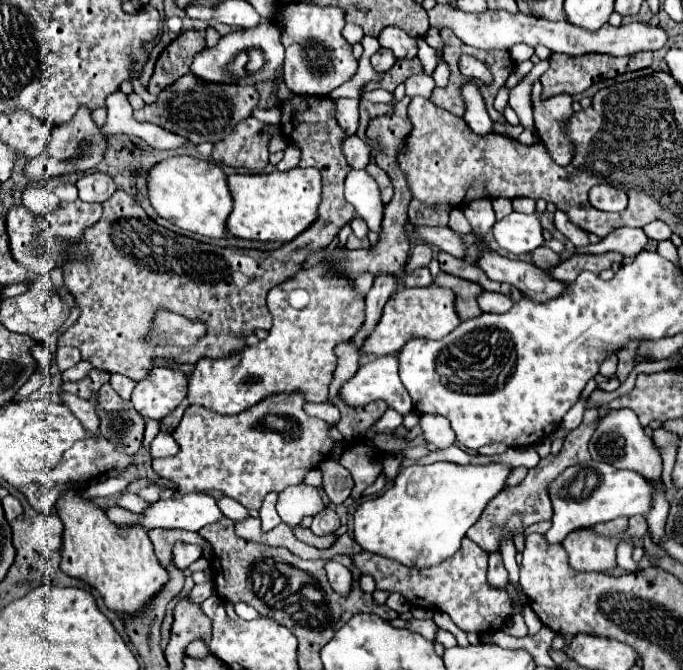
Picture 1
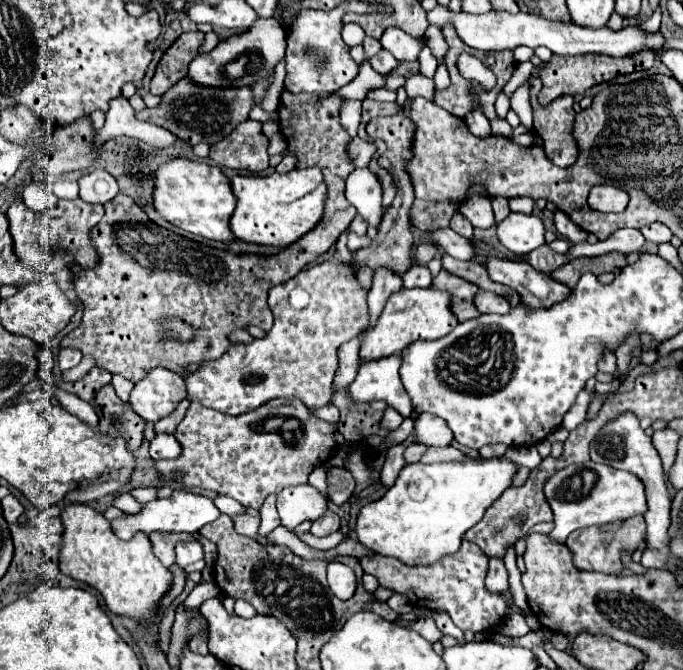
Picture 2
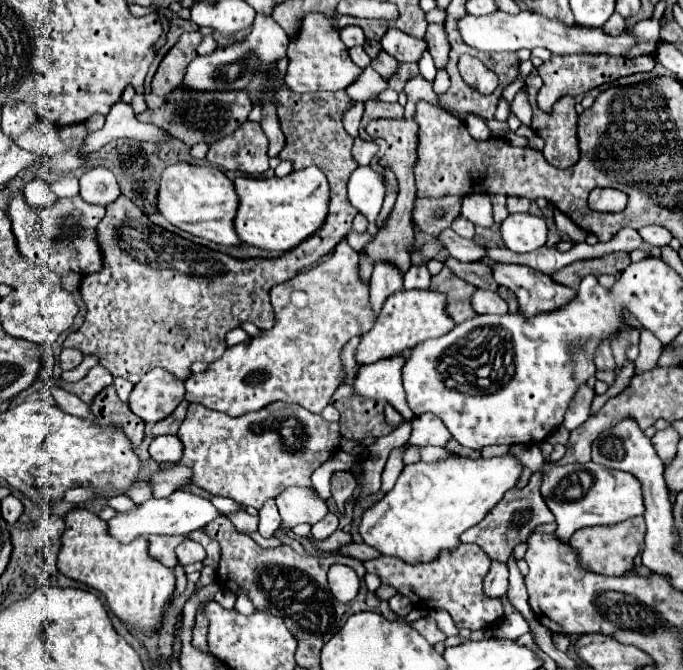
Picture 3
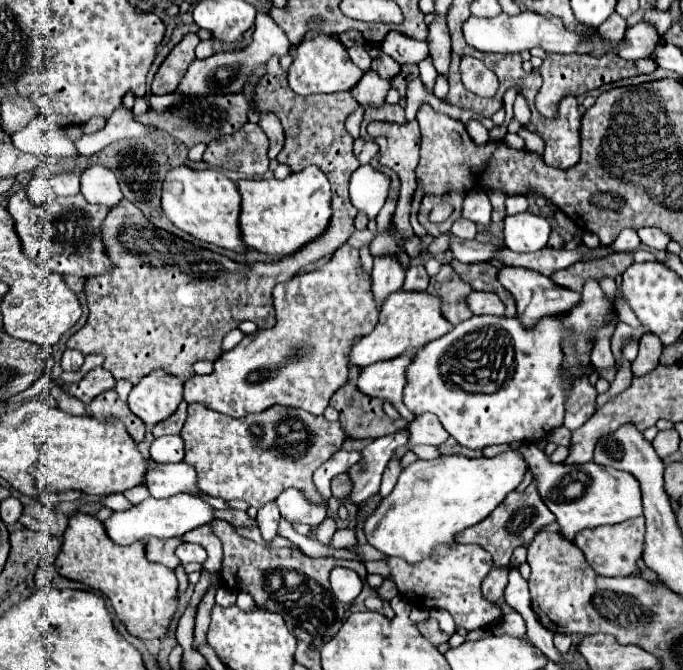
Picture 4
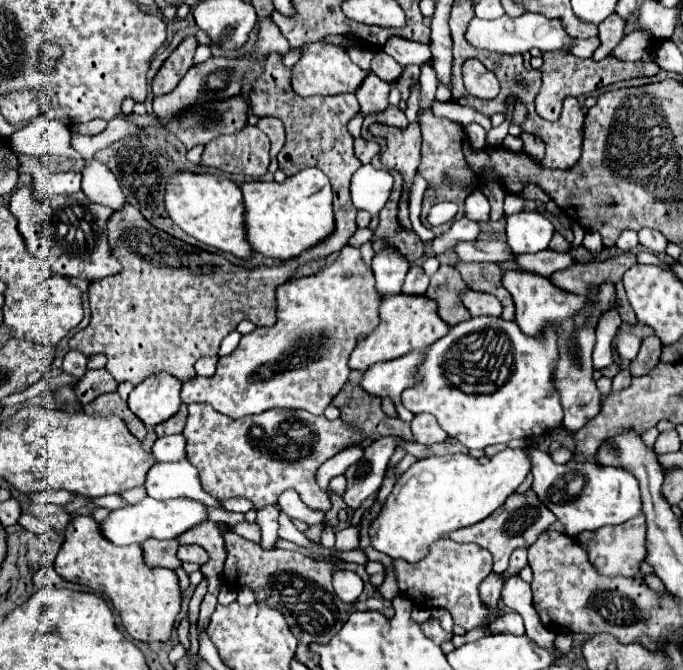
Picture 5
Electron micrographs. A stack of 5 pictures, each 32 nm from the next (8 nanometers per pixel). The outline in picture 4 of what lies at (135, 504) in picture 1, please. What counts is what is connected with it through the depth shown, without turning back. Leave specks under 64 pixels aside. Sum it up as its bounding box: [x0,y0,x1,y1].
[102,494,132,510]

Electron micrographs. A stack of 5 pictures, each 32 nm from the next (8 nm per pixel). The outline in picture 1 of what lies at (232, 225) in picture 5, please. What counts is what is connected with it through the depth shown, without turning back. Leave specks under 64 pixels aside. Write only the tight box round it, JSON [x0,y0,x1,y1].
[146,156,232,238]

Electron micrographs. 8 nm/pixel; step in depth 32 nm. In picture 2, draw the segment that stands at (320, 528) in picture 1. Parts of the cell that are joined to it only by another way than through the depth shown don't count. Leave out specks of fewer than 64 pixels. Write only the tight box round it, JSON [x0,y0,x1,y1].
[310,510,340,536]

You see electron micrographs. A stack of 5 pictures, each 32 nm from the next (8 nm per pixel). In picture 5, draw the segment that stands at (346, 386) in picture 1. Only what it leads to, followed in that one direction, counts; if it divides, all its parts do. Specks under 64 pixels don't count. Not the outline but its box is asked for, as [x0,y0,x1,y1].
[360,352,422,422]

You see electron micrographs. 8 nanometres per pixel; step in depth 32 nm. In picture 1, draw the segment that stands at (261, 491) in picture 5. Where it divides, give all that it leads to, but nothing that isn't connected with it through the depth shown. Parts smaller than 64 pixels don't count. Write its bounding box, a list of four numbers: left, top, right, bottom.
[152,392,332,510]

